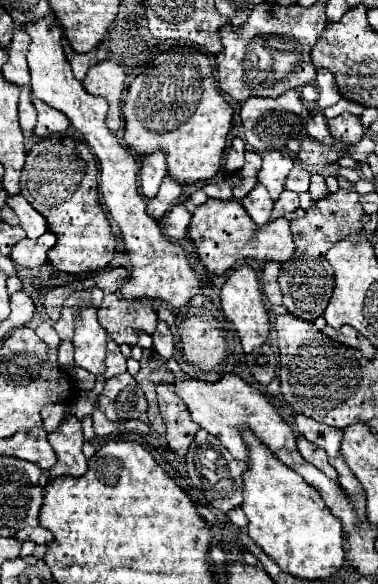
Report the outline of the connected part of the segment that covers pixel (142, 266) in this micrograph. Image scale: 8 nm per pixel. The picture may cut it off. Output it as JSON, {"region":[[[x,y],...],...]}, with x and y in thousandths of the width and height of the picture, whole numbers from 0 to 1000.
{"region":[[[122,27],[101,38],[69,38],[53,48],[63,48],[79,58],[74,113],[85,127],[85,164],[175,195],[185,212],[228,236],[243,264],[259,271],[265,329],[275,336],[275,349],[286,353],[291,370],[323,394],[323,408],[344,442],[344,473],[328,493],[317,493],[323,510],[413,510],[444,517],[455,527],[492,524],[529,497],[524,473],[508,462],[481,421],[450,414],[429,401],[418,380],[386,366],[386,339],[365,329],[365,281],[317,247],[317,240],[280,219],[275,205],[286,192],[286,175],[270,164],[233,161],[222,147],[196,134],[185,110],[175,106],[169,86],[159,79],[164,48],[143,31]]]}

